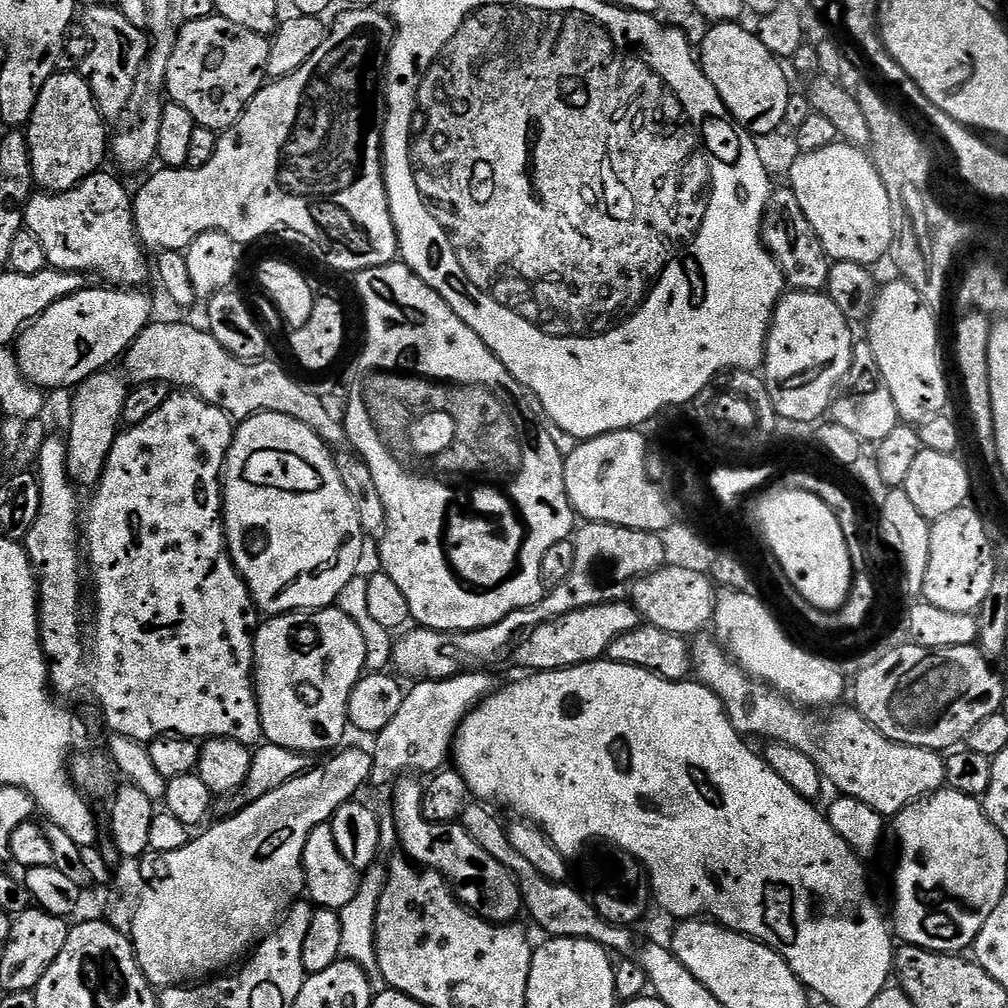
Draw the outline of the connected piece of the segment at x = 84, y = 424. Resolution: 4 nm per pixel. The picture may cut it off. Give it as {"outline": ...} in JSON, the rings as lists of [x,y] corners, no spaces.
{"outline":[[[119,371],[95,372],[81,384],[76,385],[72,396],[72,425],[66,435],[68,449],[68,474],[80,484],[99,485],[100,475],[108,461],[124,418],[124,403],[128,397],[129,381]]]}

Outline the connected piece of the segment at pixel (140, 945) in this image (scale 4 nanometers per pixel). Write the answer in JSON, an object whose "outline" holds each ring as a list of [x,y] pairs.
{"outline":[[[347,748],[329,755],[325,764],[309,767],[298,778],[286,782],[286,786],[270,790],[270,794],[258,798],[258,802],[225,815],[225,820],[218,821],[213,828],[205,827],[197,840],[196,837],[189,839],[181,850],[150,850],[141,857],[139,866],[145,886],[128,932],[139,968],[152,987],[163,990],[219,973],[216,972],[219,968],[234,963],[259,944],[277,927],[288,909],[305,895],[304,851],[310,830],[329,823],[341,806],[361,795],[360,787],[372,778],[371,751]]]}

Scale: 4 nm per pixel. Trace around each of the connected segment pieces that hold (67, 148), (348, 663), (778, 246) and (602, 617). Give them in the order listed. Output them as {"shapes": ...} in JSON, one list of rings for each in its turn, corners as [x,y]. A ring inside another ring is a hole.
{"shapes":[[[[76,70],[52,75],[42,86],[34,114],[26,125],[36,188],[48,194],[68,192],[97,171],[110,148],[110,132],[104,127],[106,121],[100,115],[87,79]]],[[[339,606],[307,612],[284,612],[281,616],[268,616],[265,621],[257,627],[252,641],[254,691],[256,705],[260,707],[263,739],[283,748],[290,744],[292,751],[305,754],[328,754],[339,749],[345,743],[344,731],[350,728],[350,694],[366,672],[366,638],[362,638],[362,630],[358,630],[356,623]],[[288,720],[292,720],[292,741],[288,741]]],[[[773,187],[764,211],[764,246],[772,253],[776,265],[782,270],[785,285],[789,289],[798,292],[824,292],[828,287],[833,261],[826,254],[818,234],[814,234],[814,226],[806,222],[802,206],[798,206],[798,198],[794,198],[791,187],[783,187]]],[[[628,600],[586,606],[582,610],[562,614],[562,618],[540,624],[523,637],[514,648],[516,664],[533,673],[553,672],[602,660],[608,655],[610,642],[622,638],[622,634],[630,634],[630,630],[640,627],[641,623],[640,612]]]]}

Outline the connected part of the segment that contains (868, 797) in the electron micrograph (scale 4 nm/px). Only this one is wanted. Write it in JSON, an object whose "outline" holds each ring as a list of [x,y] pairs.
{"outline":[[[697,639],[691,645],[694,676],[724,704],[724,713],[745,737],[765,736],[765,741],[789,744],[802,750],[820,768],[840,796],[858,798],[885,818],[894,818],[907,804],[938,792],[946,784],[945,757],[931,748],[899,744],[886,738],[855,707],[833,711],[828,721],[815,720],[803,707],[755,680],[720,647],[715,639]]]}

